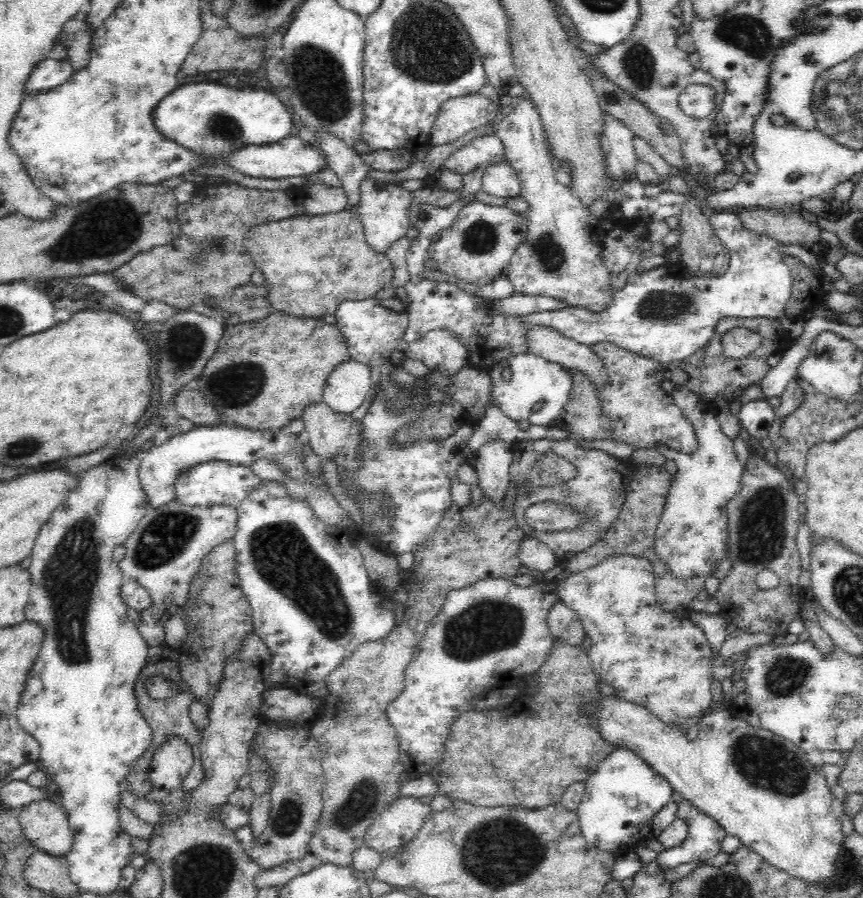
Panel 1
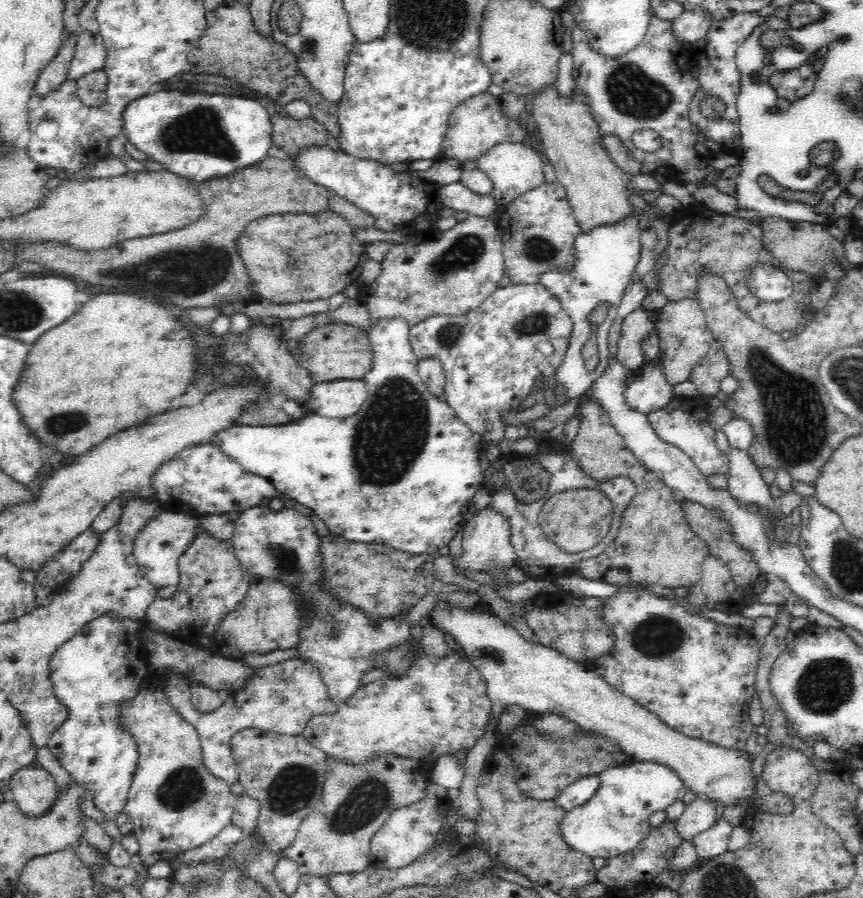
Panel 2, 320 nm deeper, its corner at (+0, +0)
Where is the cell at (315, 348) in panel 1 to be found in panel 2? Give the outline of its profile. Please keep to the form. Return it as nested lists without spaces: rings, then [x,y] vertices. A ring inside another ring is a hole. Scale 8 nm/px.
[[[328,323],[323,327],[315,327],[304,337],[300,350],[290,348],[290,354],[298,356],[299,365],[306,368],[318,383],[338,379],[360,379],[372,368],[373,353],[365,329],[347,323]]]

